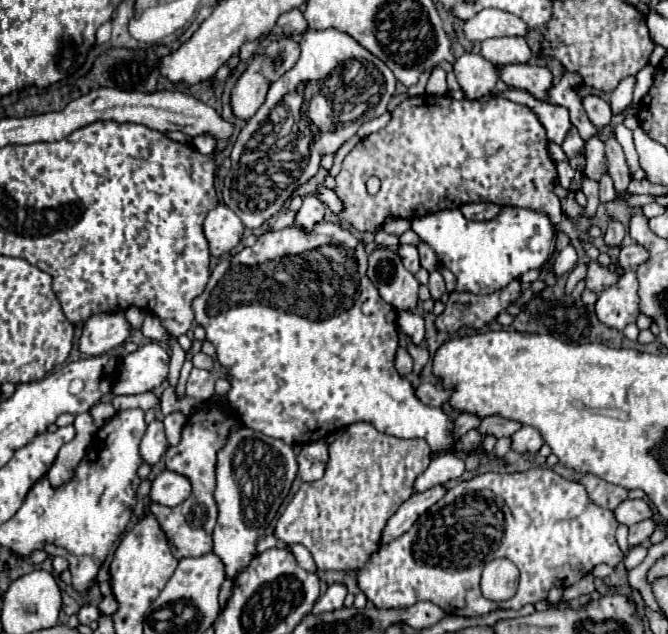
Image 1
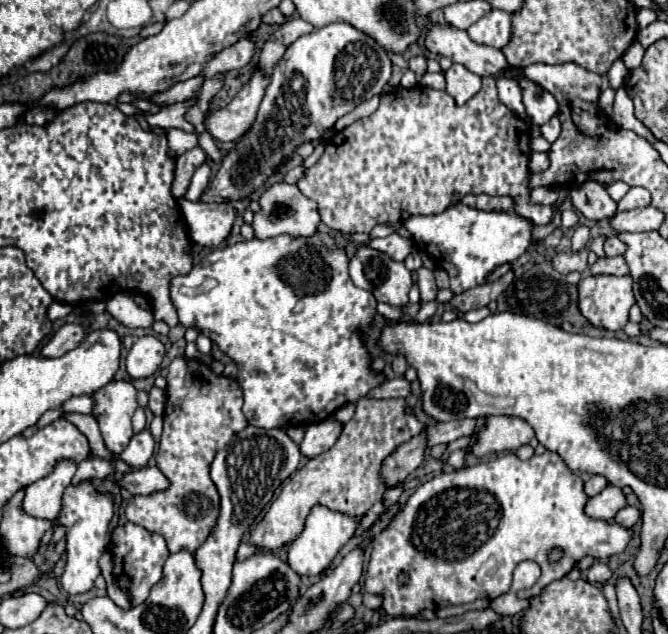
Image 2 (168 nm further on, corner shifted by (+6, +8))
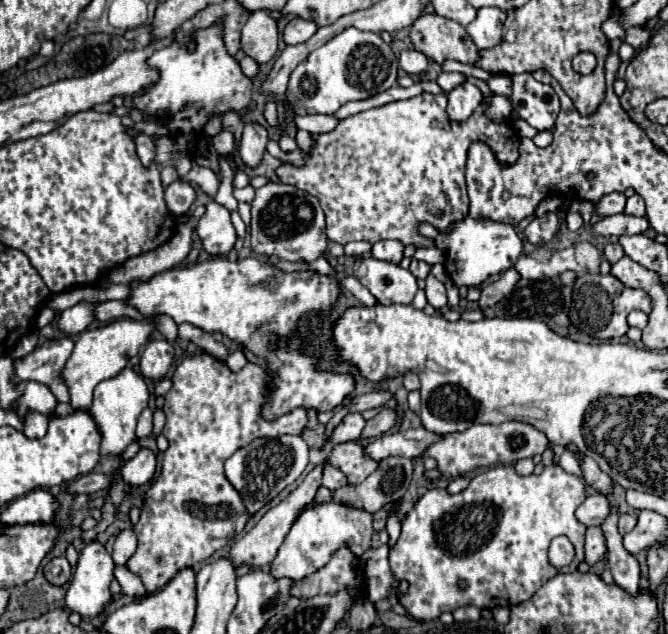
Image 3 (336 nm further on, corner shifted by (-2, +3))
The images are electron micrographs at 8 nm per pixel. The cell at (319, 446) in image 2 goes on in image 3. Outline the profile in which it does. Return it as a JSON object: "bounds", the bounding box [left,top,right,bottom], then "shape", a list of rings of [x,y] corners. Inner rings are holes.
{"bounds":[332,413,366,443],"shape":[[[348,413],[342,423],[334,429],[332,433],[332,441],[334,443],[346,443],[346,441],[352,441],[352,439],[358,439],[362,429],[366,425],[366,419],[360,415],[360,413]]]}

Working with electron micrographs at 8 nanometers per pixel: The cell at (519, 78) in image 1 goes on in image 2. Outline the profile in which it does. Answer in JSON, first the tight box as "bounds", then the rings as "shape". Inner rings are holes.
{"bounds":[426,26,510,76],"shape":[[[430,26],[426,34],[426,48],[434,54],[448,56],[454,62],[464,64],[478,76],[498,76],[502,70],[510,68],[502,50],[476,44],[464,30],[454,26]]]}

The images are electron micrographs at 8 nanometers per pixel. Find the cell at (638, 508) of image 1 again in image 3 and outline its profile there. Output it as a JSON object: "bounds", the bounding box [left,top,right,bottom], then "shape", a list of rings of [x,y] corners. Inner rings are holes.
{"bounds":[576,493,610,527],"shape":[[[596,493],[596,495],[590,495],[582,501],[582,505],[576,509],[576,519],[580,523],[584,523],[586,527],[588,525],[600,525],[610,513],[610,503],[608,503],[608,497]]]}

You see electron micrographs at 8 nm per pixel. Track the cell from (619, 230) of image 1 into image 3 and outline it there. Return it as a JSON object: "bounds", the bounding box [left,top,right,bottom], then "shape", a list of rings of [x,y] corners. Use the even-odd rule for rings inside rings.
{"bounds":[596,193,626,217],"shape":[[[610,193],[610,195],[604,195],[600,199],[600,203],[596,205],[596,213],[600,213],[602,217],[616,215],[616,213],[624,211],[624,205],[626,205],[626,195],[624,193]]]}

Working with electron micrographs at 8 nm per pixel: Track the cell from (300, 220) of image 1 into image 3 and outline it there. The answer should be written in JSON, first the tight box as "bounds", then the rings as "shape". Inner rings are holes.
{"bounds":[250,183,328,263],"shape":[[[266,183],[256,189],[252,201],[250,221],[250,243],[252,251],[266,257],[280,257],[284,261],[312,263],[318,259],[328,245],[324,211],[316,197],[284,183]]]}

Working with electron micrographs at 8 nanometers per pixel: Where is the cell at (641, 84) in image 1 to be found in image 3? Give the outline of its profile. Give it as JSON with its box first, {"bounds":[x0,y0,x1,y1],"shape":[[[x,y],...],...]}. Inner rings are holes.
{"bounds":[624,25,650,51],"shape":[[[644,25],[644,27],[630,27],[626,31],[626,39],[624,41],[630,43],[630,45],[634,45],[636,51],[638,51],[640,47],[646,47],[648,39],[650,39],[650,29]]]}

